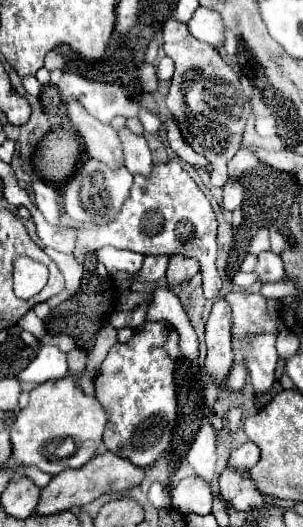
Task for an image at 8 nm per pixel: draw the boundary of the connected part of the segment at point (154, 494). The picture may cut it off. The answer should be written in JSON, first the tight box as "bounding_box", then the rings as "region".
{"bounding_box":[149,483,171,509],"region":[[[153,483],[149,489],[149,501],[157,509],[169,509],[171,507],[171,495],[161,483]]]}

